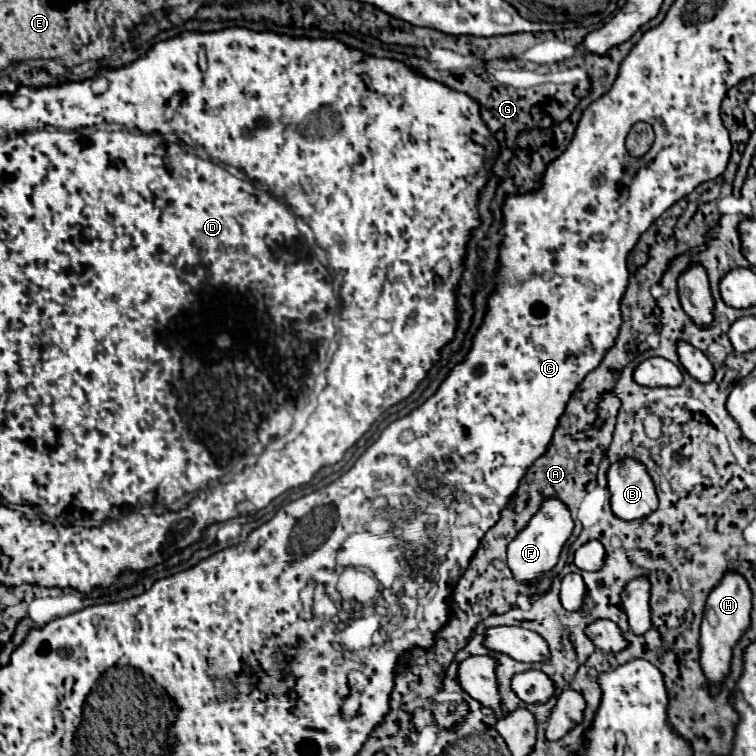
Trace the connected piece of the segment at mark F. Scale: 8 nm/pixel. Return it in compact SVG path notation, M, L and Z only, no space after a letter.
M546 498L540 504L540 510L528 520L528 526L524 526L524 530L520 530L520 534L508 544L508 566L514 578L520 582L530 582L538 574L548 572L558 562L560 550L564 542L570 538L572 528L574 522L568 506L564 506L560 498Z

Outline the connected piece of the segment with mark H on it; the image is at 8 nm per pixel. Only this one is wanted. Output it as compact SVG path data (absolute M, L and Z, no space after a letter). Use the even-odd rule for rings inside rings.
M728 570L718 586L714 586L708 594L704 618L702 618L702 636L700 636L700 664L712 686L712 692L718 692L722 678L728 674L732 646L740 640L744 630L750 626L750 610L752 610L752 592L742 574L736 570Z

